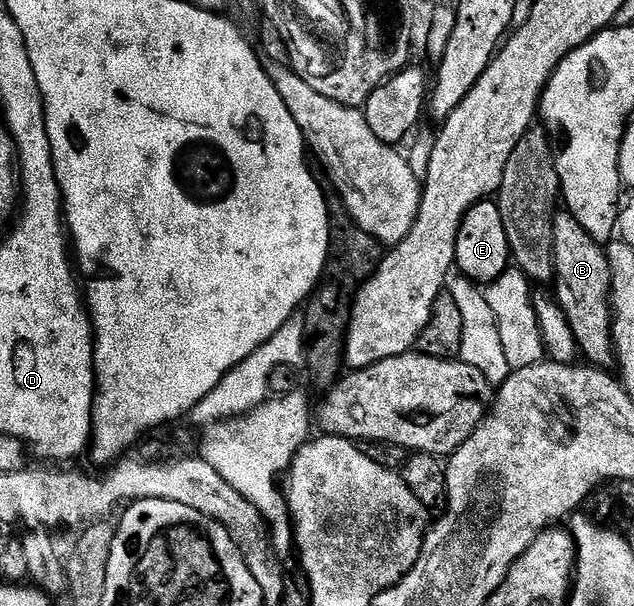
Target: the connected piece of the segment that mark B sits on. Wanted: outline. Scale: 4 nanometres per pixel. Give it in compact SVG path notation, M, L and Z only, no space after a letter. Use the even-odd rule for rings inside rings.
M566 209L553 221L553 261L553 295L569 321L569 329L573 329L580 356L600 369L610 368L616 362L615 338L611 336L611 266L606 250Z

